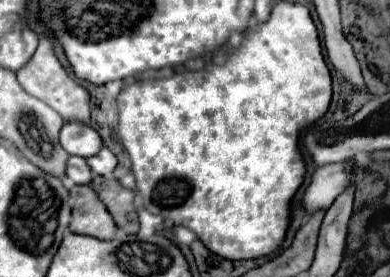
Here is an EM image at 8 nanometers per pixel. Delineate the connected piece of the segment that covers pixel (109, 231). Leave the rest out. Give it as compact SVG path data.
M75 185L69 189L69 195L73 199L73 217L69 225L73 233L89 235L103 241L115 239L117 225L89 185Z

